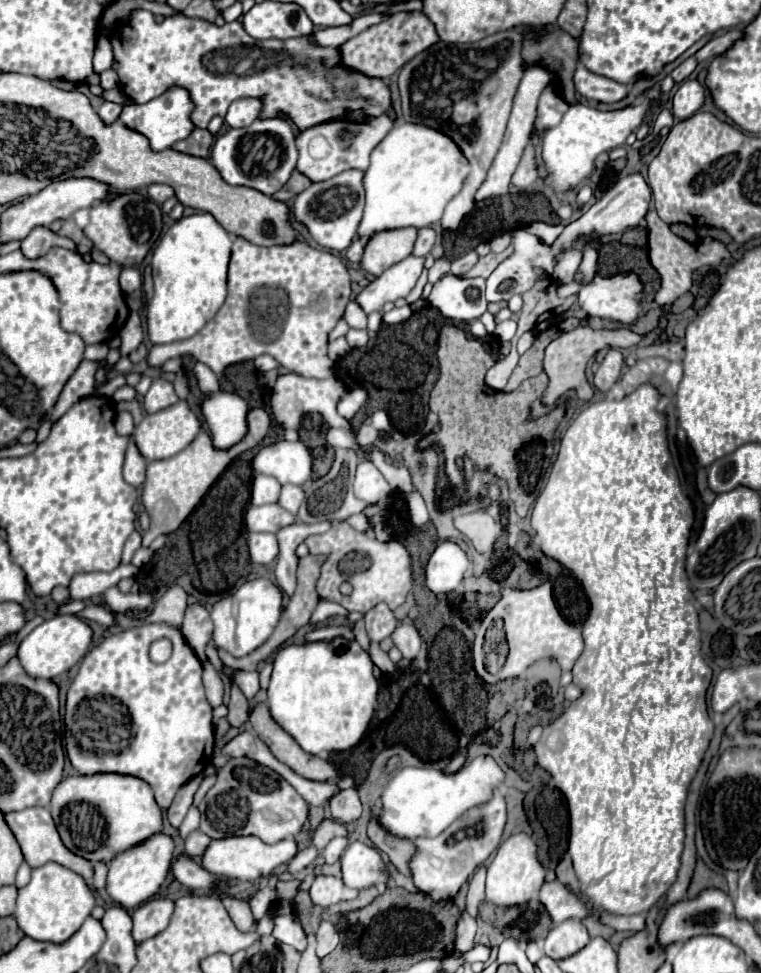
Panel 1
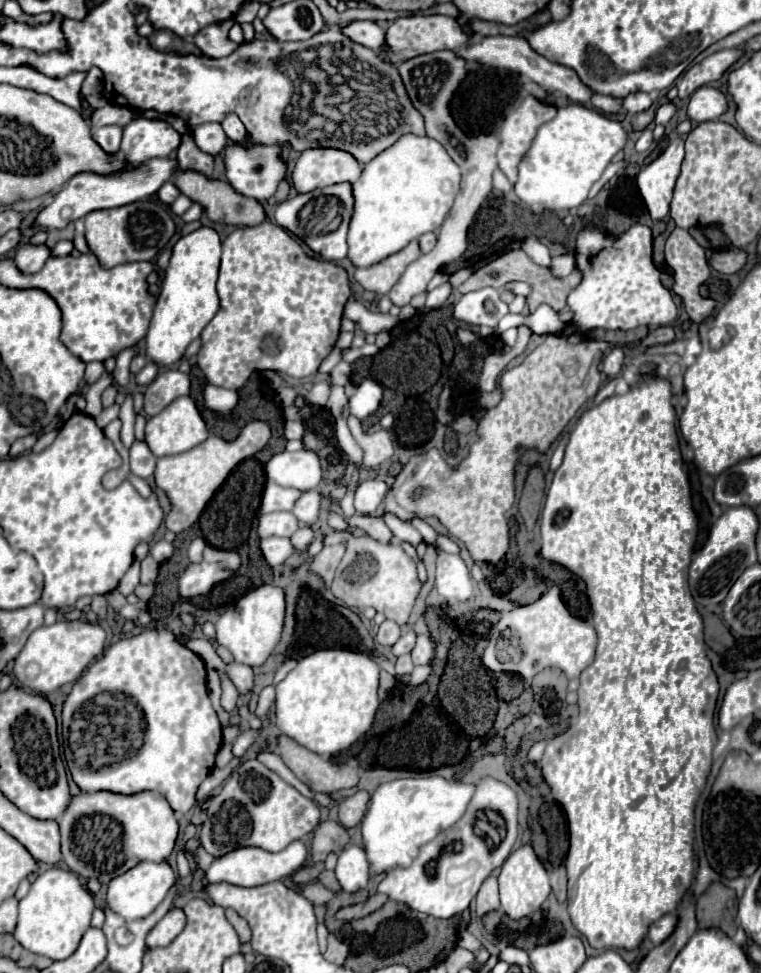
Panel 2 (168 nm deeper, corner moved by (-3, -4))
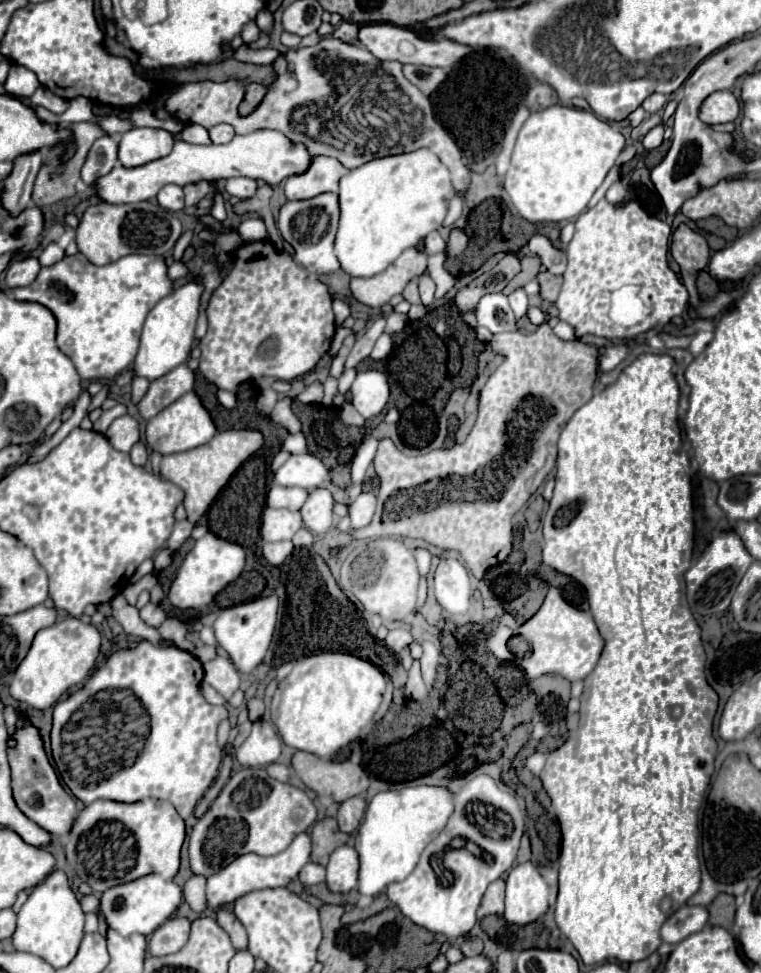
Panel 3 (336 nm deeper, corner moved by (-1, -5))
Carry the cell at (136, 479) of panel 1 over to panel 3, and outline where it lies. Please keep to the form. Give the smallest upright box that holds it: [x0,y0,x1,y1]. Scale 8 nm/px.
[131,443,149,465]

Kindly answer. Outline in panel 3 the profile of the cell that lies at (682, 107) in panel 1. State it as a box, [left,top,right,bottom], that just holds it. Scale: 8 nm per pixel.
[699,91,741,125]

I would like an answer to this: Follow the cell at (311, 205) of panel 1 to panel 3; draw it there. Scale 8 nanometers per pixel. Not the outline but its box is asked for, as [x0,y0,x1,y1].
[277,193,339,275]

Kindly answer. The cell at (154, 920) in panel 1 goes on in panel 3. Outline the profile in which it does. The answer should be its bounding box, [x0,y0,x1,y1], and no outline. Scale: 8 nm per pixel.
[149,917,191,957]

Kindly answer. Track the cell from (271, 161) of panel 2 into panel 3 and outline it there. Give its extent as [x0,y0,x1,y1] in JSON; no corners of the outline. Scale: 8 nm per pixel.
[225,177,257,199]

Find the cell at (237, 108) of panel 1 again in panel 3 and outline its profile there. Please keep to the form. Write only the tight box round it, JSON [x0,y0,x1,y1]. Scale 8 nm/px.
[209,123,235,145]

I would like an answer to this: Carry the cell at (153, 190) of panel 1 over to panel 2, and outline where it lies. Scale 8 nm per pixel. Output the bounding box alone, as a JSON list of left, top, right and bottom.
[157,180,181,204]

